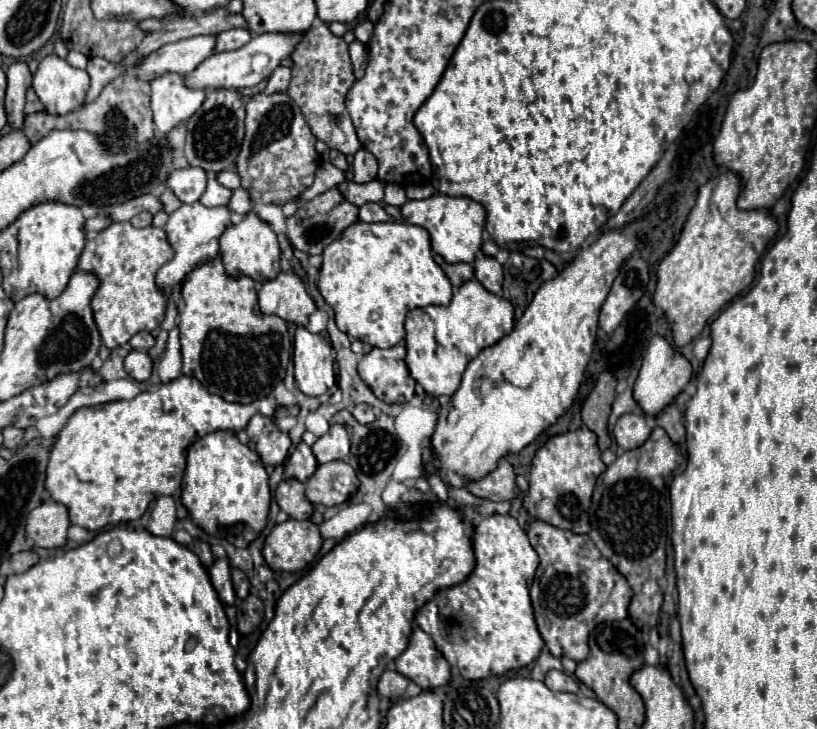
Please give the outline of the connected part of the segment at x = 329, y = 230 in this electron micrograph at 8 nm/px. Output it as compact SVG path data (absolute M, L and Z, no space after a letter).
M330 189L322 195L318 195L312 201L306 201L288 221L288 237L294 245L294 249L300 249L308 255L322 255L324 247L330 245L346 227L358 221L358 207L348 203L338 189Z

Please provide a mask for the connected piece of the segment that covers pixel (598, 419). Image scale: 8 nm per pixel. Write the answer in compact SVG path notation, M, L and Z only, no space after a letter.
M602 371L598 375L598 381L590 395L586 397L582 405L582 419L588 429L592 429L598 435L599 449L608 449L610 445L610 435L608 435L608 415L612 401L616 397L616 379L612 373Z

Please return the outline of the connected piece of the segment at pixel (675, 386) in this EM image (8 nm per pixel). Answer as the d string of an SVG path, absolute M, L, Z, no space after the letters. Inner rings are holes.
M656 335L648 345L640 373L634 383L634 401L640 405L640 409L646 415L656 417L662 413L662 409L666 405L670 405L676 399L676 395L684 389L684 385L690 381L690 377L692 377L692 365L688 363L688 359L684 359L666 339Z

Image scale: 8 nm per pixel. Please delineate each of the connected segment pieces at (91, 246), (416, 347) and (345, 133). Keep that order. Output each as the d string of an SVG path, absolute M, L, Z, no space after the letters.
M130 221L112 223L110 227L98 231L94 239L86 239L76 271L94 273L100 281L90 305L106 347L120 347L138 331L152 331L162 323L166 297L158 291L154 275L172 255L174 253L166 241L166 231L154 225L136 229Z
M476 279L466 281L448 305L412 309L406 317L406 358L410 375L430 395L452 395L466 365L486 347L498 343L514 327L514 307L508 299L486 291Z
M326 23L312 25L302 41L296 45L291 59L294 64L291 67L292 78L287 94L302 109L302 115L312 133L322 139L330 149L338 149L344 155L354 155L362 147L362 143L344 105L344 97L354 83L348 45L342 37L336 37Z

